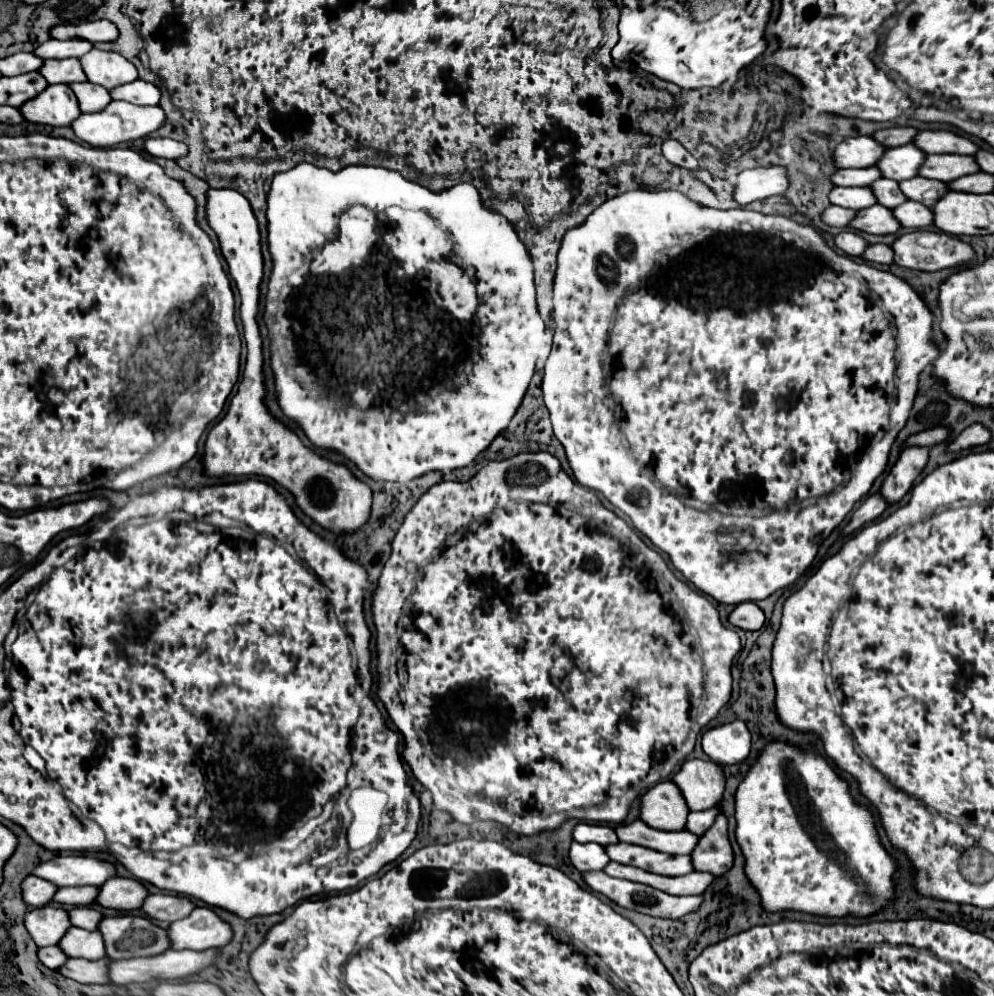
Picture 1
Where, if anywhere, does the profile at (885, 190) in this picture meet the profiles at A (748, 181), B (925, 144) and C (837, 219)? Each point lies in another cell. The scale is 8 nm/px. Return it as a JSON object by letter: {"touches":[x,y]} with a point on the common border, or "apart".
{"A":"apart","B":"apart","C":"apart"}

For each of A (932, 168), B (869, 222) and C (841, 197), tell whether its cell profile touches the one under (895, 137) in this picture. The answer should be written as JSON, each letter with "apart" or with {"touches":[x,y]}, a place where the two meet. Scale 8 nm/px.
{"A":"apart","B":"apart","C":"apart"}

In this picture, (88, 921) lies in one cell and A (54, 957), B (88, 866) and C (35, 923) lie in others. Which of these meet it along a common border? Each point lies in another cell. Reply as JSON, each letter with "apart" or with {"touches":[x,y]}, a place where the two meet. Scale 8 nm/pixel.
{"A":"apart","B":"apart","C":{"touches":[69,917]}}

